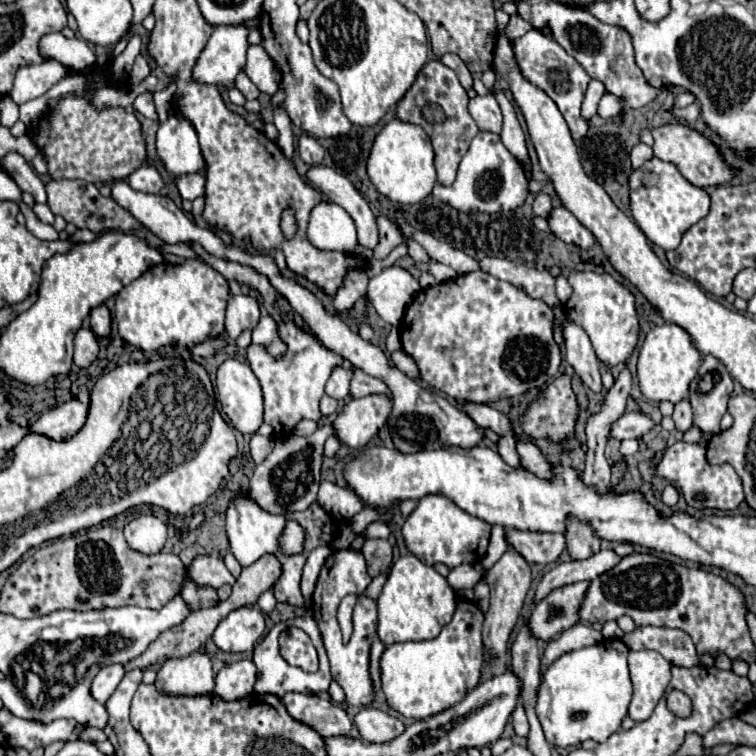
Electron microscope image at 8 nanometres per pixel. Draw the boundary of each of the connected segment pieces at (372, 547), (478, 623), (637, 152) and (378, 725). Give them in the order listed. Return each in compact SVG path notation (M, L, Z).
M366 540L362 554L366 558L370 576L388 572L392 566L392 544L388 540Z
M460 600L450 624L432 640L400 642L384 650L382 668L382 692L396 712L406 718L424 720L434 716L452 704L458 704L480 680L480 668L484 660L482 648L482 622L484 614L474 602Z
M636 144L634 148L632 148L632 152L630 152L630 160L632 160L632 168L634 170L638 170L638 168L642 168L642 164L646 162L646 160L650 160L654 156L654 152L652 152L652 148L650 146L646 146L646 144Z
M362 708L354 716L354 724L364 742L384 744L398 738L404 732L404 724L390 714L376 708Z

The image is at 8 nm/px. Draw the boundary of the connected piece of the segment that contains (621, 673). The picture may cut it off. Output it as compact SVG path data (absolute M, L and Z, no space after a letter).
M604 640L560 656L544 674L538 690L536 714L552 746L578 746L584 740L604 742L622 724L632 700L628 646L622 640Z

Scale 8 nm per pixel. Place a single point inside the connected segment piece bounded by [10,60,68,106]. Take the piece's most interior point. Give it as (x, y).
(30, 82)

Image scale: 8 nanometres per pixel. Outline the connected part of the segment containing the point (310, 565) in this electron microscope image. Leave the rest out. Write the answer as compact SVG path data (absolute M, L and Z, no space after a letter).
M322 546L322 548L316 548L308 560L306 560L306 566L304 566L304 572L302 572L302 582L300 582L300 588L302 588L302 594L306 600L312 598L312 592L314 592L314 584L318 580L318 574L320 574L320 568L324 564L324 560L330 556L330 548L328 546Z

